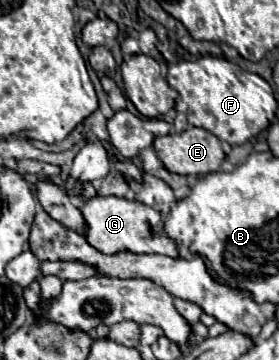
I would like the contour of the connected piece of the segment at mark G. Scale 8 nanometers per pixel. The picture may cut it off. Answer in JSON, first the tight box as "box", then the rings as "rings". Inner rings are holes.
{"box":[80,197,178,257],"rings":[[[92,197],[84,201],[80,213],[86,223],[86,241],[100,249],[102,253],[118,253],[118,251],[132,251],[132,253],[158,253],[178,257],[176,243],[168,237],[160,237],[152,233],[154,229],[162,227],[162,217],[154,207],[148,207],[140,201],[128,201],[124,197]]]}

